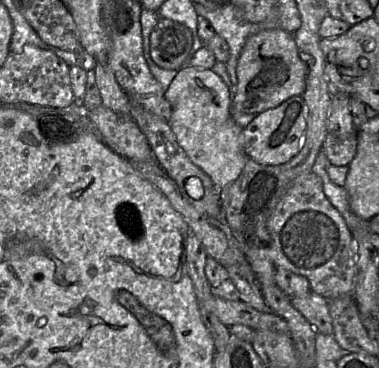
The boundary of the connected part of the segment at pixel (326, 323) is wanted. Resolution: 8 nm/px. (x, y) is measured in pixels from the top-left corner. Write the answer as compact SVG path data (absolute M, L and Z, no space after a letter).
M309 291L303 296L291 298L293 307L322 334L332 334L332 319L329 314L329 300Z

